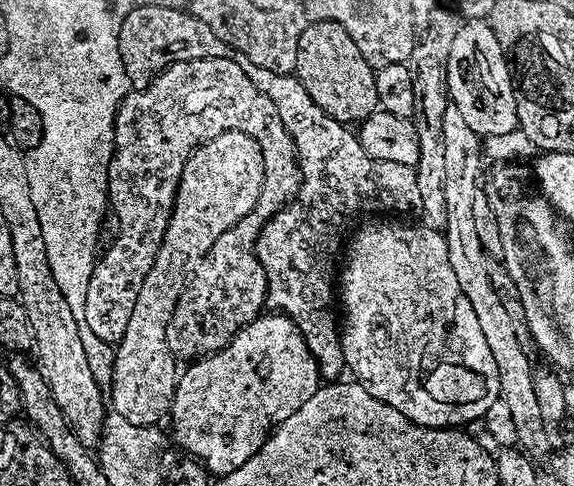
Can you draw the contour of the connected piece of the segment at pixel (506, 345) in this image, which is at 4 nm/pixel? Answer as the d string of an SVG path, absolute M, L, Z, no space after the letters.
M448 102L444 113L444 195L447 201L446 225L444 239L446 252L449 254L449 265L456 274L457 283L461 286L462 295L467 297L473 313L480 322L481 333L489 347L490 356L497 365L500 398L508 404L514 424L517 428L518 444L522 450L529 452L534 460L546 458L553 449L550 430L545 427L538 408L537 393L533 388L534 366L521 345L520 330L509 318L509 313L498 300L492 282L489 281L489 259L483 246L477 239L473 226L471 202L479 189L475 179L475 158L481 155L481 137L469 129L465 117L457 105Z

